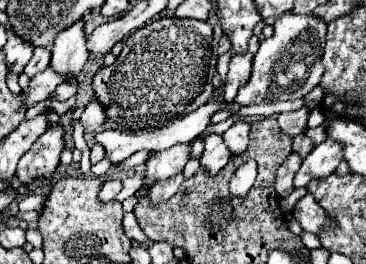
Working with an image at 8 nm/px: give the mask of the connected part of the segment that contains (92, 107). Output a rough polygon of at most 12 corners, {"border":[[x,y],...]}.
{"border":[[92,99],[82,113],[86,133],[96,133],[106,121],[106,109]]}

